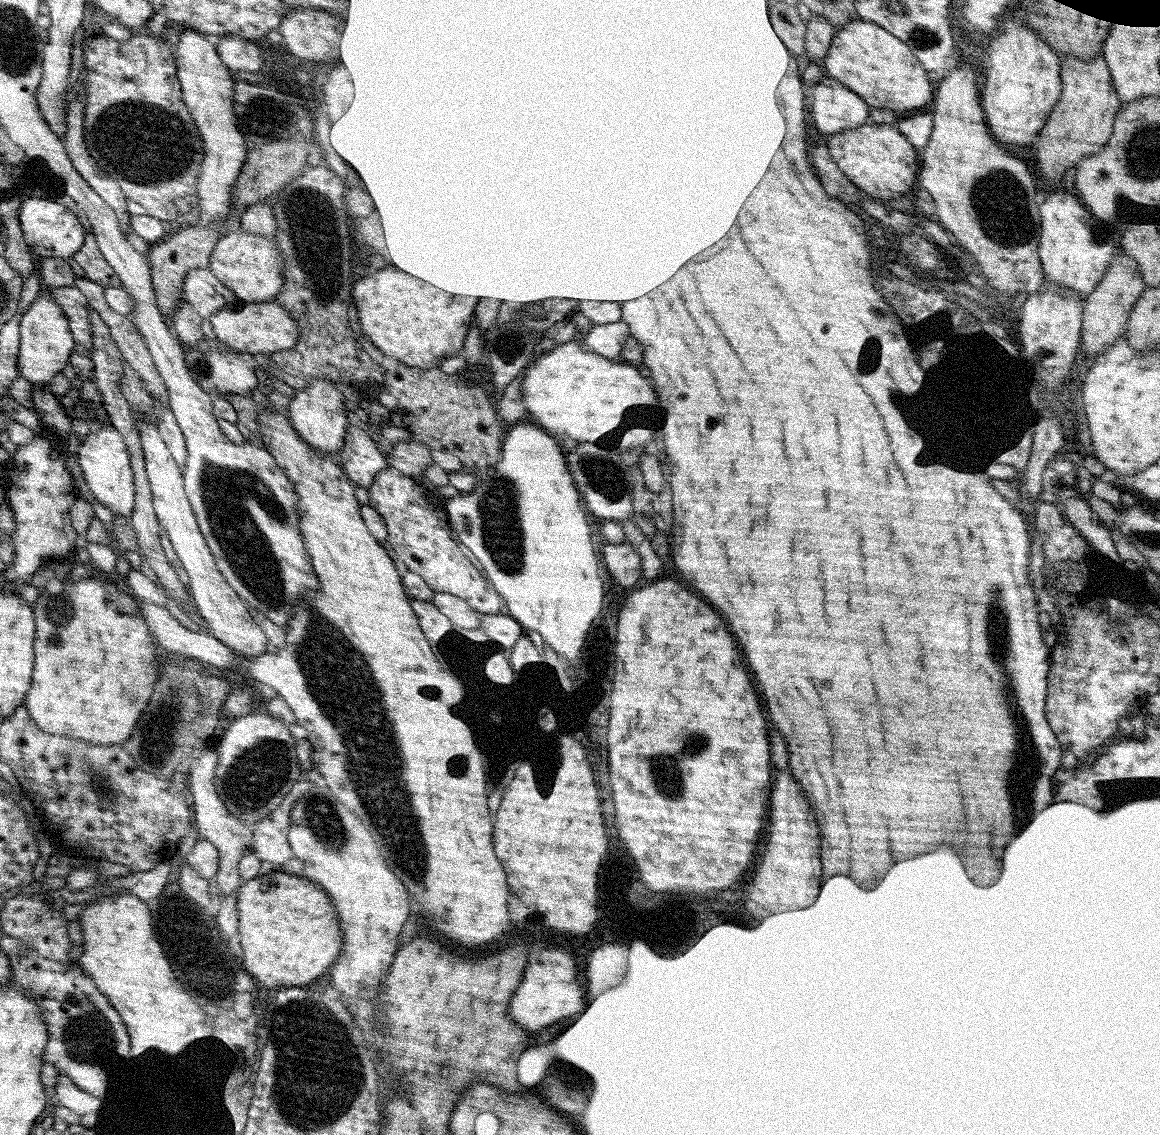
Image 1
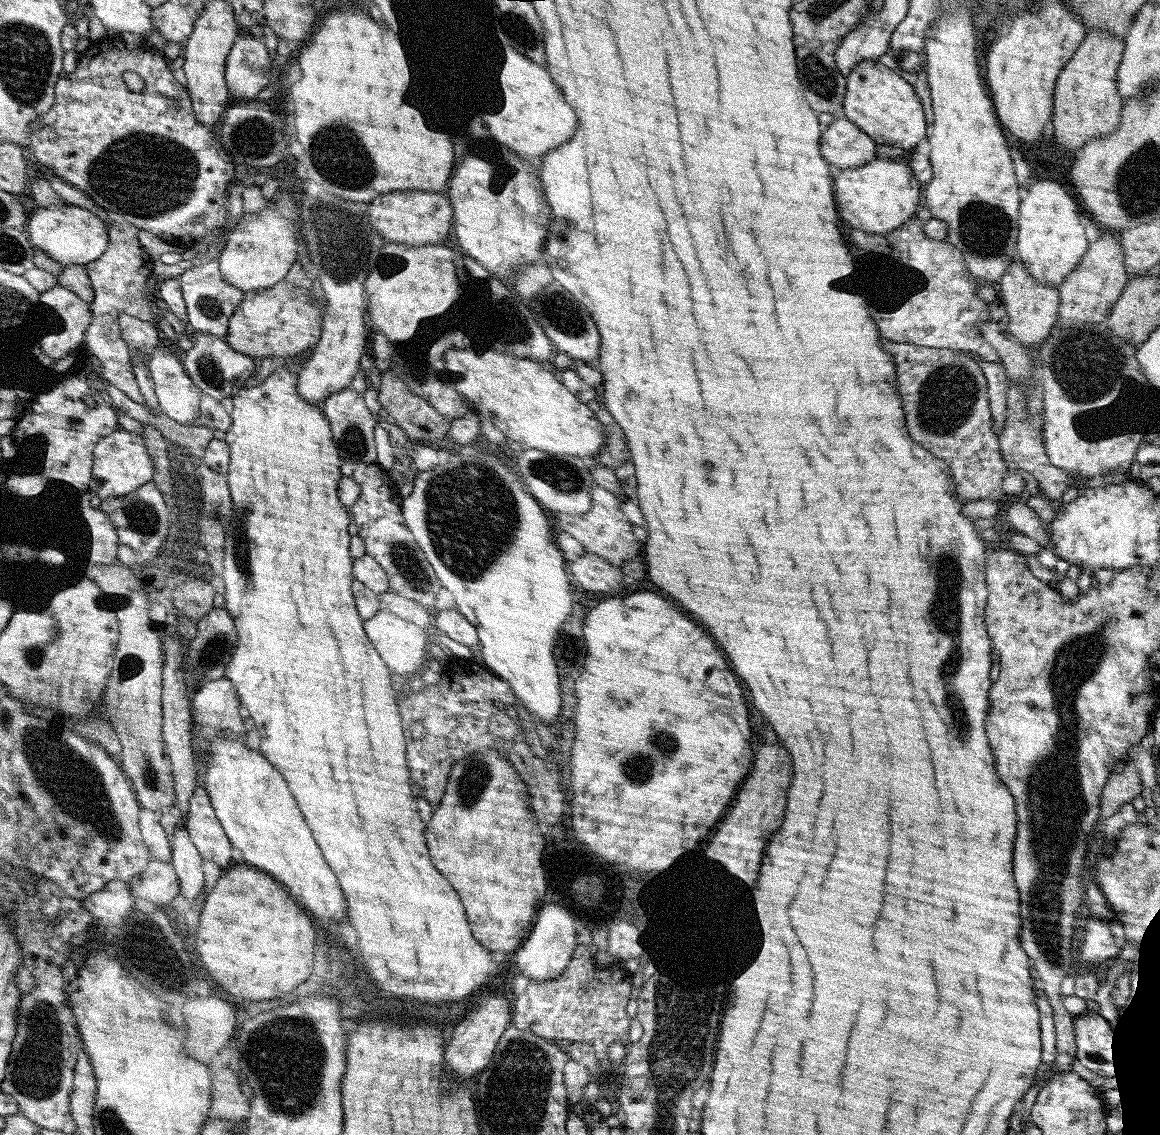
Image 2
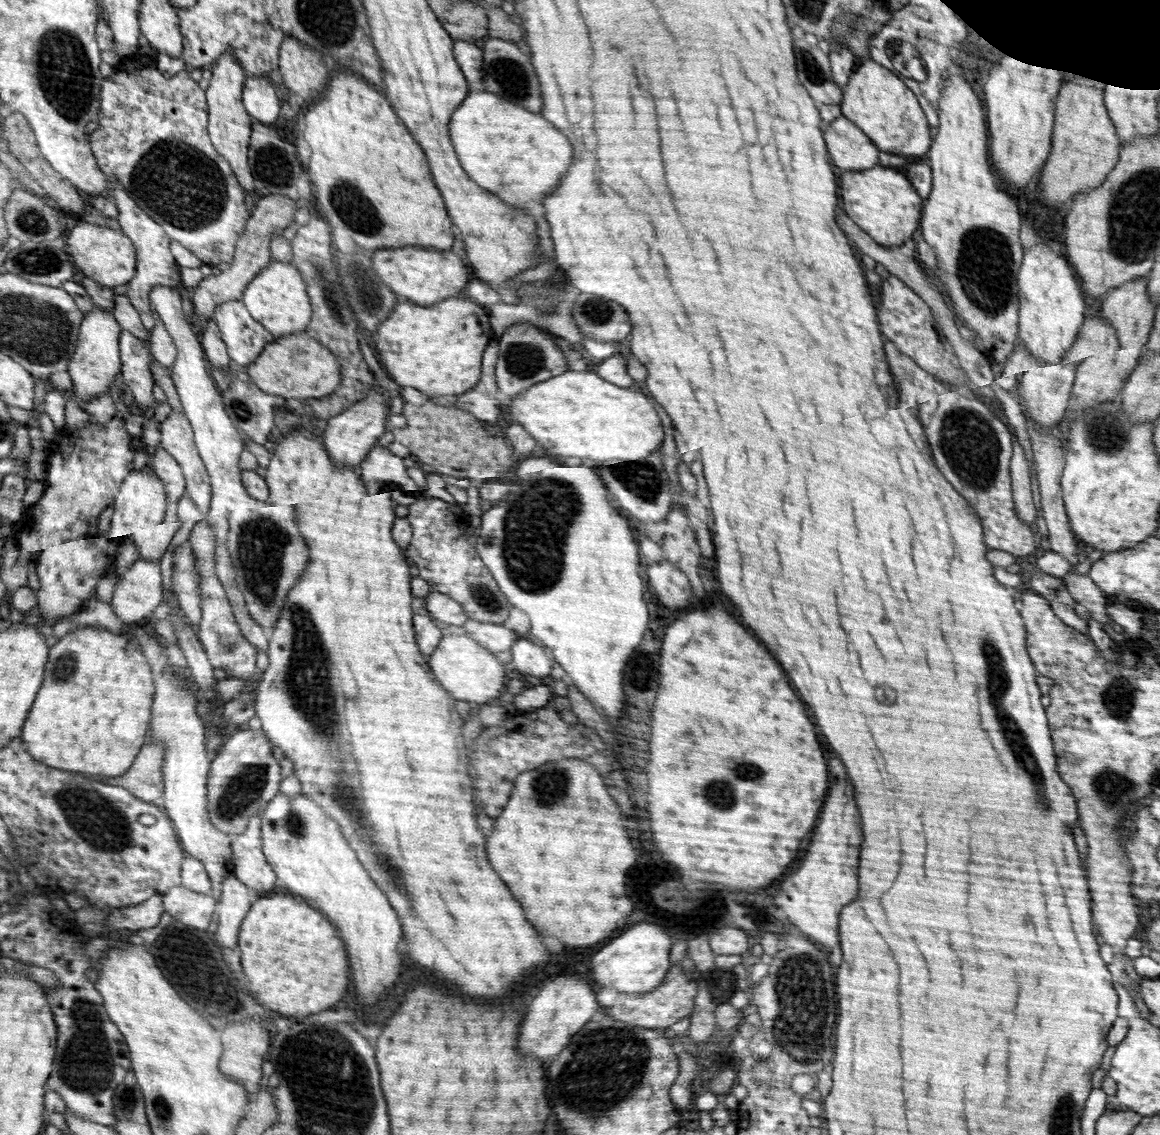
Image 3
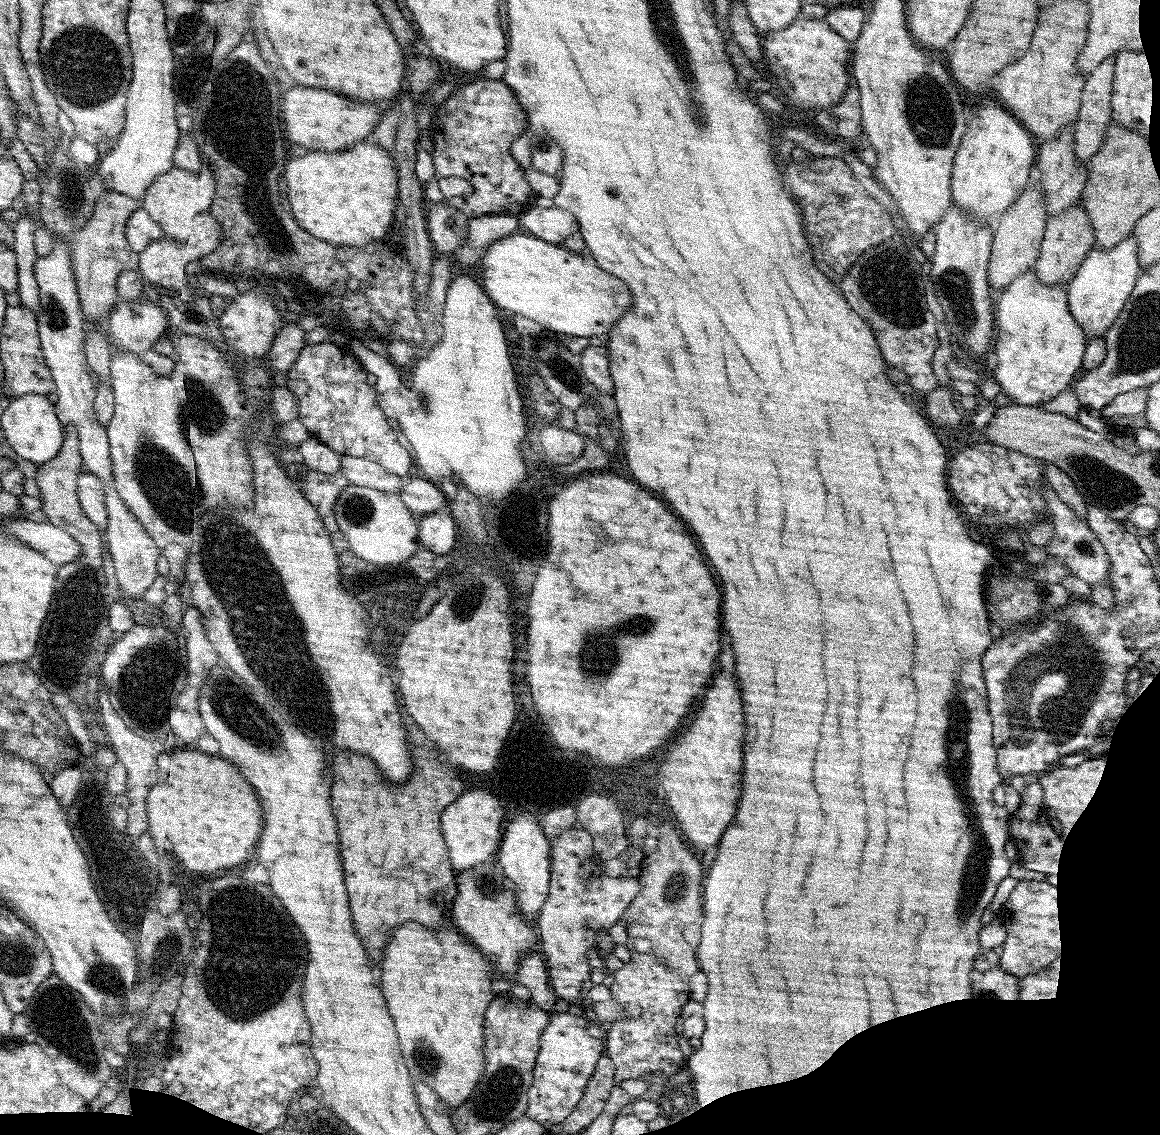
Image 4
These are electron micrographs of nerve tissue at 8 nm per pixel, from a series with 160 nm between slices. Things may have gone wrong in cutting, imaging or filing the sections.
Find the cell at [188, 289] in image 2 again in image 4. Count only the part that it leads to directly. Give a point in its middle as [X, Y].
[141, 229]

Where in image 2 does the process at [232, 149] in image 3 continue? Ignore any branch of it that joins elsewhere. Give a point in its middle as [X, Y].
[215, 33]

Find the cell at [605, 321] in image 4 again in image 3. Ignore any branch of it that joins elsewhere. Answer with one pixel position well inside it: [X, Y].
[574, 412]

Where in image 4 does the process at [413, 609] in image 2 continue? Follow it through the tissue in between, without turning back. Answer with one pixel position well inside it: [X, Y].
[421, 497]

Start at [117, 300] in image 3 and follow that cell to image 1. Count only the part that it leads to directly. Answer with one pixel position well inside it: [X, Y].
[132, 345]

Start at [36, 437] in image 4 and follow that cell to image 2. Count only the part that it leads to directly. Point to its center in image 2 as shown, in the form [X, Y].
[123, 462]

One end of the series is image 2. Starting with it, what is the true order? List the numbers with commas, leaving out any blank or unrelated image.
2, 3, 1, 4

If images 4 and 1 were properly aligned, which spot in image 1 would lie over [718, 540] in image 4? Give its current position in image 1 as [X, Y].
[762, 653]

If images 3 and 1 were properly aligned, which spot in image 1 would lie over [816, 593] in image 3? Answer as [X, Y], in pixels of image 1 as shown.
[776, 535]

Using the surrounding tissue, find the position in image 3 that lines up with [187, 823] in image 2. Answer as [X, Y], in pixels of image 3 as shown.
[227, 852]

